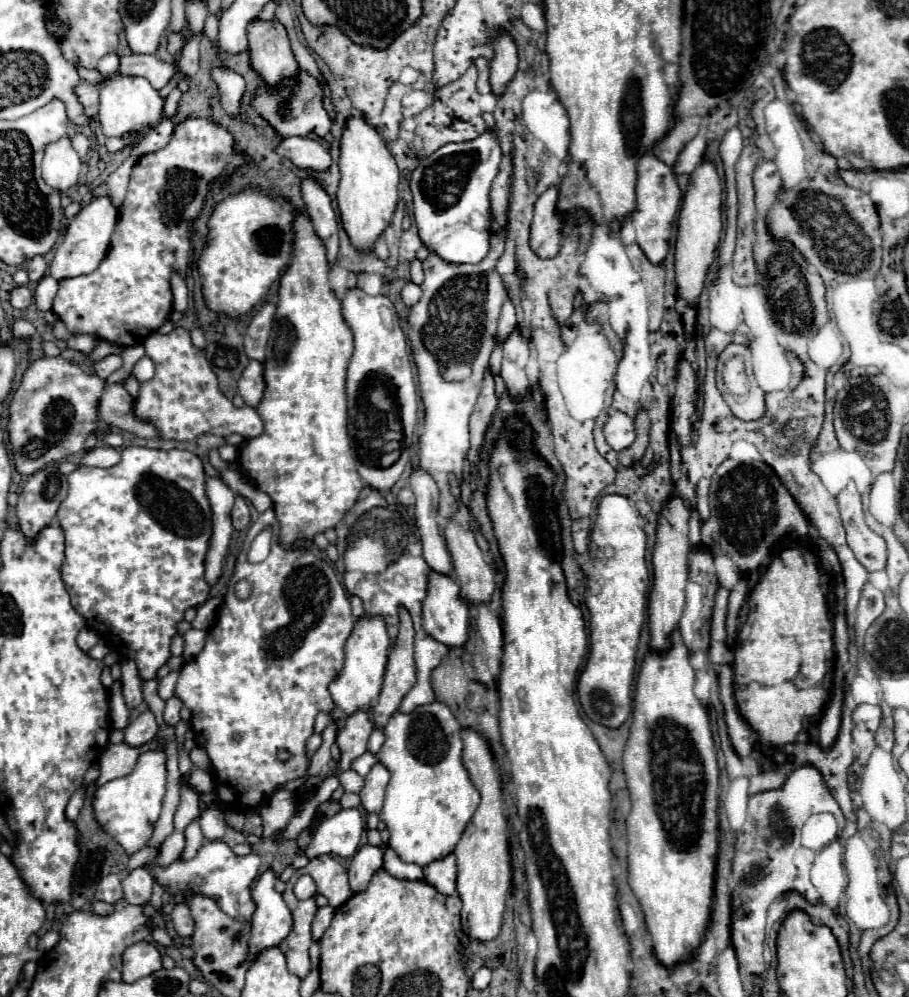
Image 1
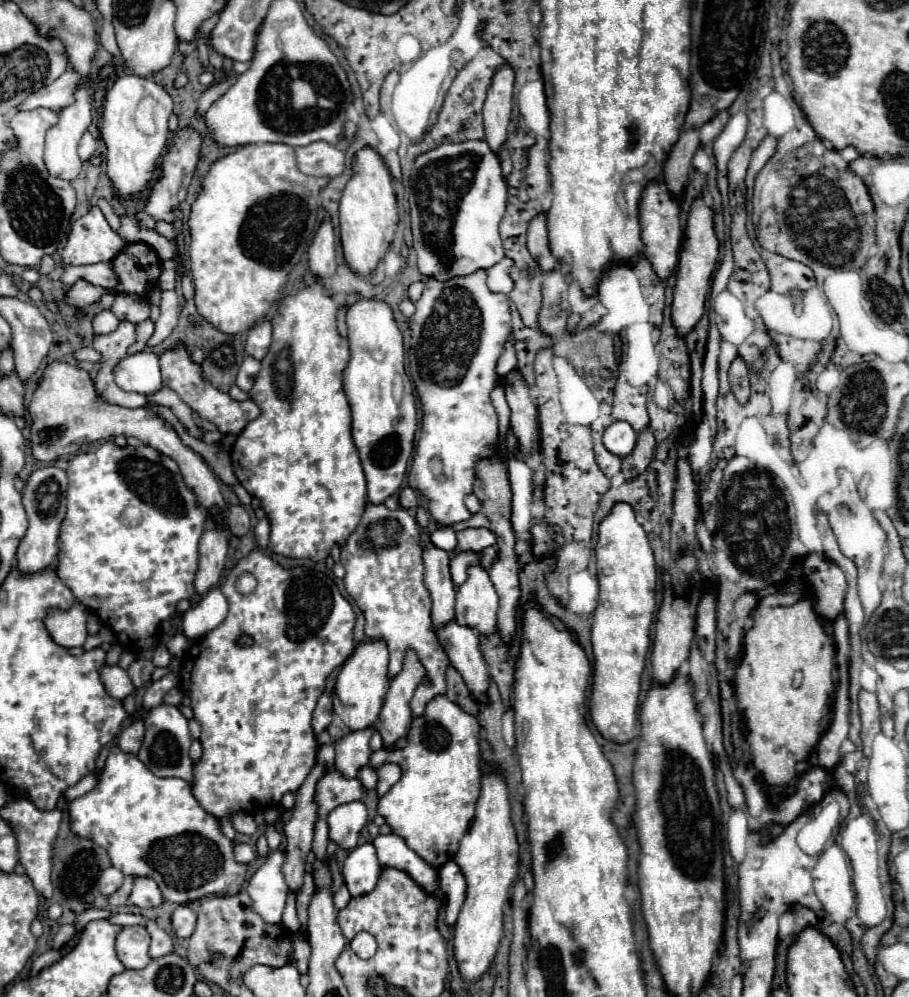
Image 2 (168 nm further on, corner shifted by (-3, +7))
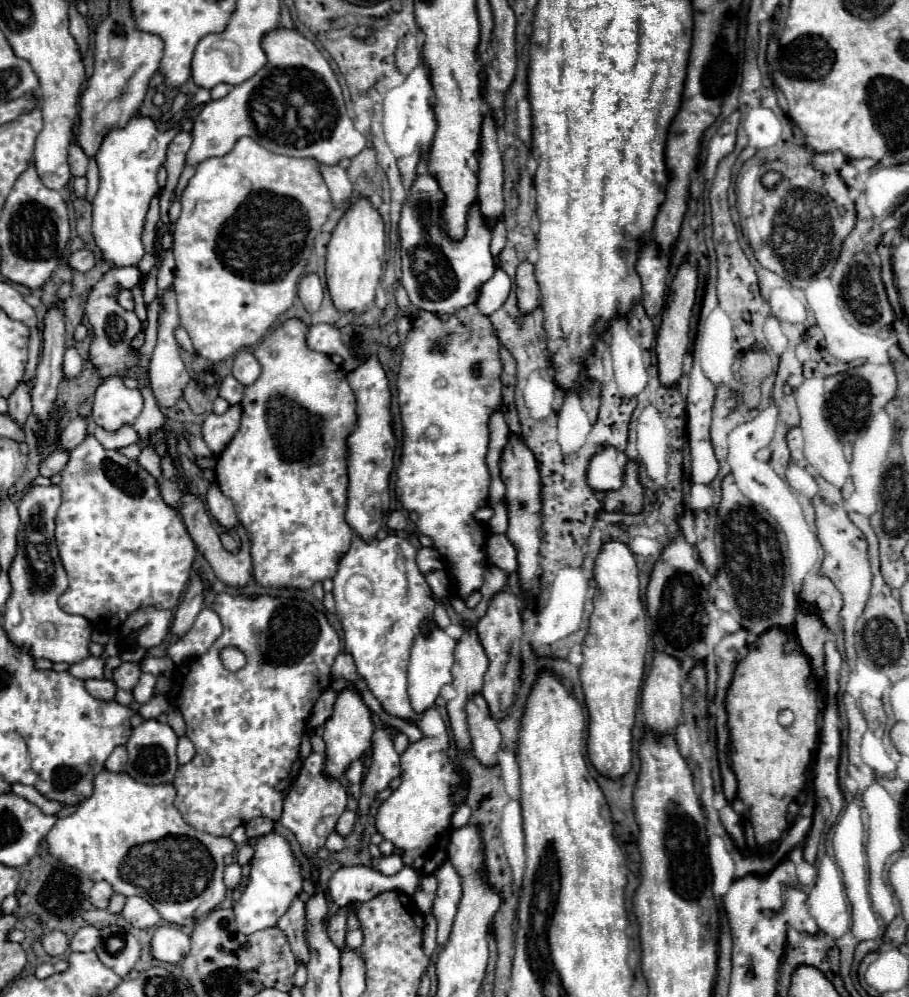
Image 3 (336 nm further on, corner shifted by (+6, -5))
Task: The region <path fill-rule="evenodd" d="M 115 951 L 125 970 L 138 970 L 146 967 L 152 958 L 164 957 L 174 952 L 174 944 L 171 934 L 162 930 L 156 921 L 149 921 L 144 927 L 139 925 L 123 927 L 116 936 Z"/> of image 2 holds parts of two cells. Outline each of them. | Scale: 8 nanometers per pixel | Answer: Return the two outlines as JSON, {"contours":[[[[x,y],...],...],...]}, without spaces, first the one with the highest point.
{"contours":[[[[149,921],[145,926],[151,937],[149,954],[152,958],[164,957],[164,955],[174,952],[174,944],[173,939],[171,939],[171,934],[162,930],[162,928],[157,925],[156,921]]],[[[127,926],[119,931],[115,951],[125,970],[142,969],[152,961],[149,954],[150,943],[151,937],[146,926]]]]}

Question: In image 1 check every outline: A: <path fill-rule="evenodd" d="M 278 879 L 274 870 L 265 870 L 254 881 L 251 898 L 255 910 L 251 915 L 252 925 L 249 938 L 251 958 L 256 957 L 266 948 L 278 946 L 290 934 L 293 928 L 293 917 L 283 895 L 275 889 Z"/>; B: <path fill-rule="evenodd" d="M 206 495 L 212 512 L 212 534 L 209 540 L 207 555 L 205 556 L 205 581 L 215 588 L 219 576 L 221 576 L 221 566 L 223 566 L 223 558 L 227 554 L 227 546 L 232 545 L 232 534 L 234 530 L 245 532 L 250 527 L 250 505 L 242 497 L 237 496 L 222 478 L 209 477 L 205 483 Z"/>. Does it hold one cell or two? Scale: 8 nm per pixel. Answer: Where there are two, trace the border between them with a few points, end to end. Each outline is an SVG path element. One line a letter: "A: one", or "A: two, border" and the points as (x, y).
A: one
B: two, border (237, 496), (230, 509), (230, 522), (234, 529)

